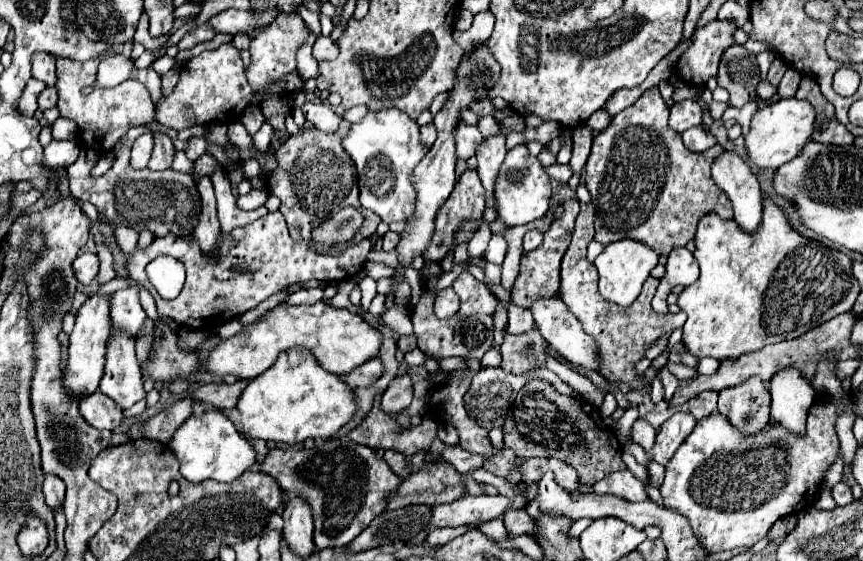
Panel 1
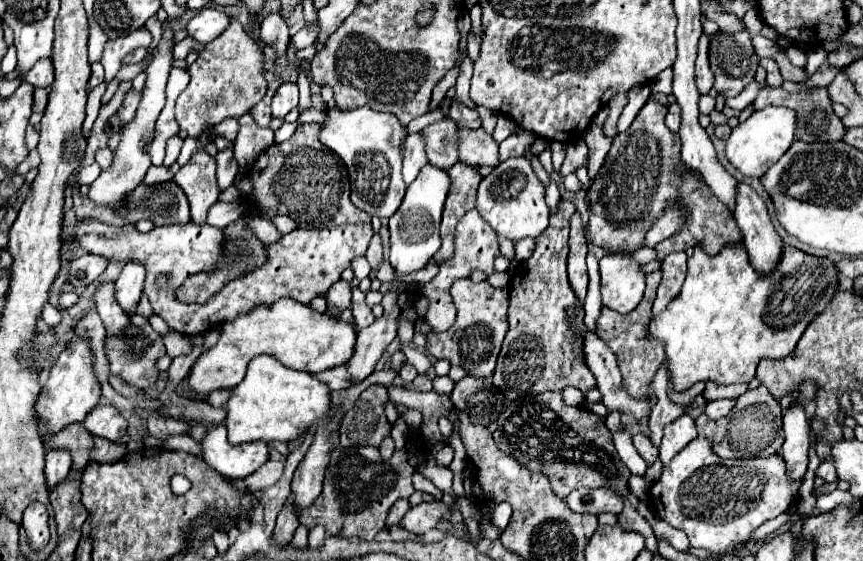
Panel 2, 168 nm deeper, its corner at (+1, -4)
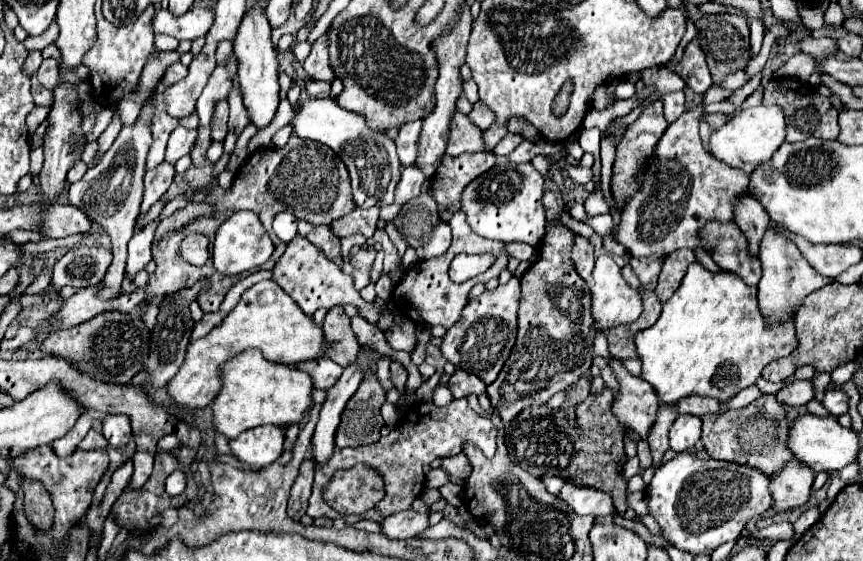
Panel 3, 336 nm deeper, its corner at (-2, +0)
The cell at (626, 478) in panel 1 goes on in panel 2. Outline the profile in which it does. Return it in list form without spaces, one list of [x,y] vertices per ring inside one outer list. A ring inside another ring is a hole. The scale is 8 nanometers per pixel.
[[[580,487],[576,491],[572,491],[568,497],[568,507],[576,513],[620,513],[624,503],[622,497],[616,495],[612,489],[588,489],[588,487]]]

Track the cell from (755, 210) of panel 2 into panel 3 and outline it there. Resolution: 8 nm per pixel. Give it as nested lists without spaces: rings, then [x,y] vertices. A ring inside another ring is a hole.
[[[767,227],[761,243],[759,243],[759,261],[761,261],[761,281],[757,285],[757,297],[759,297],[759,307],[761,311],[773,321],[773,319],[787,319],[801,303],[803,299],[815,291],[821,289],[829,283],[833,283],[835,279],[831,277],[823,277],[819,275],[809,263],[807,259],[803,259],[799,247],[789,241],[787,237],[783,237],[779,231],[775,231],[773,227]]]

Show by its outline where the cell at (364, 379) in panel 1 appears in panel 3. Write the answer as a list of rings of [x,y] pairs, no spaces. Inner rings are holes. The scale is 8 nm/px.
[[[319,357],[315,361],[297,363],[295,367],[309,373],[311,379],[313,379],[313,385],[317,389],[325,389],[325,391],[331,389],[337,383],[337,379],[341,377],[341,373],[343,373],[343,367],[337,365],[335,361],[331,361],[329,357]]]

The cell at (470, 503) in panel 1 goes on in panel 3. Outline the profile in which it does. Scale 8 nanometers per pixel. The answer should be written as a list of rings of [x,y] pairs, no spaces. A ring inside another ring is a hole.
[[[401,511],[395,515],[389,515],[381,523],[381,533],[389,539],[411,539],[421,535],[429,525],[429,513],[417,513],[417,511]]]

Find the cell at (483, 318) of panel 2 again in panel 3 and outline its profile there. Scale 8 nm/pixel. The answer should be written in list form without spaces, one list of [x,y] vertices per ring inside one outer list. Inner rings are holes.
[[[513,275],[509,279],[509,283],[499,285],[497,289],[485,291],[477,299],[469,299],[469,303],[461,311],[461,319],[451,329],[447,329],[447,333],[443,337],[443,343],[439,347],[443,357],[449,363],[457,365],[459,369],[465,369],[465,371],[477,375],[479,379],[483,379],[483,383],[491,385],[497,379],[497,375],[515,343],[519,293],[521,293],[519,277]]]

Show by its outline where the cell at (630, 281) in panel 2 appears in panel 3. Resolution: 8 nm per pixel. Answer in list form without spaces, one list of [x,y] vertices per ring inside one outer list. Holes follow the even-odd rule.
[[[599,255],[593,271],[593,281],[595,285],[591,287],[591,315],[595,319],[595,329],[607,331],[609,327],[621,325],[621,323],[633,323],[641,311],[643,311],[643,301],[639,291],[635,291],[621,275],[621,267],[609,257],[609,255]]]

